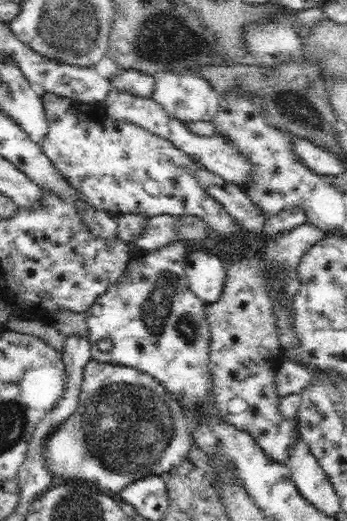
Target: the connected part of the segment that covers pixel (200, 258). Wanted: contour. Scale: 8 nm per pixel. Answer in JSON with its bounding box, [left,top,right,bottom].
[184,249,226,304]

